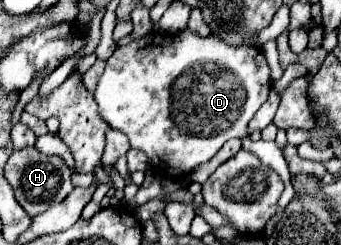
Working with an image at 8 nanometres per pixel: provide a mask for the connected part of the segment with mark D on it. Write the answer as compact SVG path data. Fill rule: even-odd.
M188 29L176 35L152 31L114 51L94 97L102 119L112 129L126 133L130 147L144 151L154 171L166 177L182 177L200 163L210 161L228 139L246 139L246 127L268 99L270 85L270 67L258 47L230 47L218 37L198 37Z

